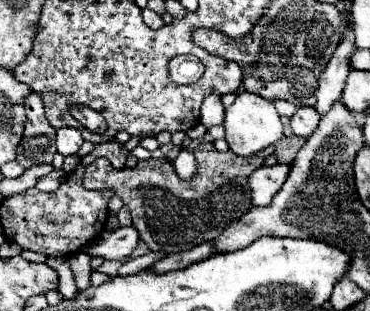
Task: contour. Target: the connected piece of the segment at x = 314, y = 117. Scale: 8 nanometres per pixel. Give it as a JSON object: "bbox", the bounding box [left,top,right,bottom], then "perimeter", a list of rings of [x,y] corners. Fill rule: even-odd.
{"bbox":[290,107,320,137],"perimeter":[[[298,107],[298,111],[290,119],[292,131],[298,137],[310,137],[312,131],[316,131],[318,123],[320,123],[320,115],[314,107]]]}

